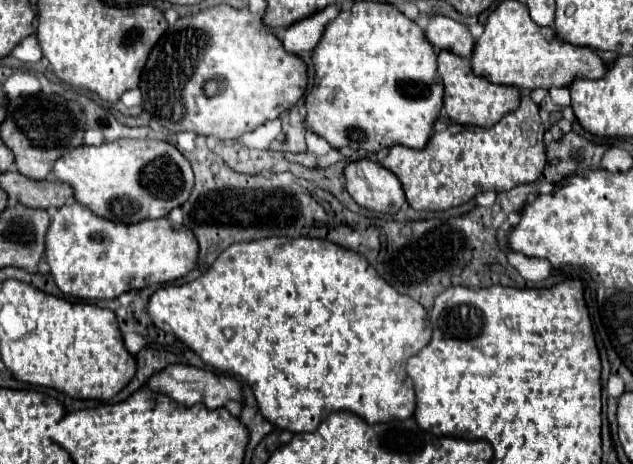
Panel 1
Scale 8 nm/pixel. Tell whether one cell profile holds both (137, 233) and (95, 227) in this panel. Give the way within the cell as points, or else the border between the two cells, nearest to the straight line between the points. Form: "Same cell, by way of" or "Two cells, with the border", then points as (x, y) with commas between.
Same cell, by way of (124, 240)

